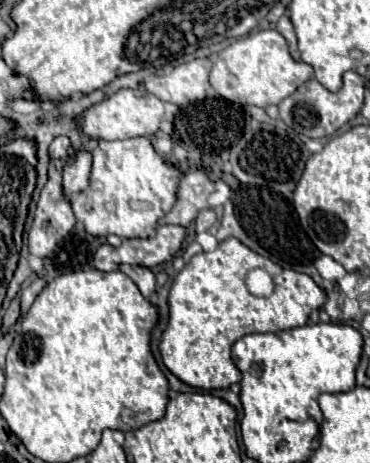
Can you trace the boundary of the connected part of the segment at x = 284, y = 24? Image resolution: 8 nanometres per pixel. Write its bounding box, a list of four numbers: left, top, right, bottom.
[276,16,300,60]

